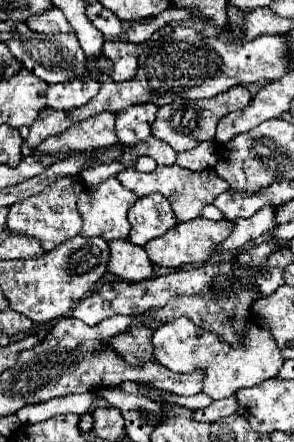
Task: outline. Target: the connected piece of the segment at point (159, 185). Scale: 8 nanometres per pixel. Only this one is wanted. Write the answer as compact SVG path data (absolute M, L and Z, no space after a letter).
M157 166L155 172L151 174L143 174L143 172L137 172L135 168L125 168L121 170L117 176L115 176L125 188L129 188L131 192L135 192L137 196L143 196L143 194L153 194L153 192L159 192L163 194L169 202L171 202L171 208L177 216L179 222L189 222L189 220L195 220L201 216L201 208L211 204L219 194L227 192L227 182L223 178L219 178L219 174L213 170L213 168L207 168L207 170L199 170L199 172L193 172L193 170L187 170L187 168L179 168L179 166Z

